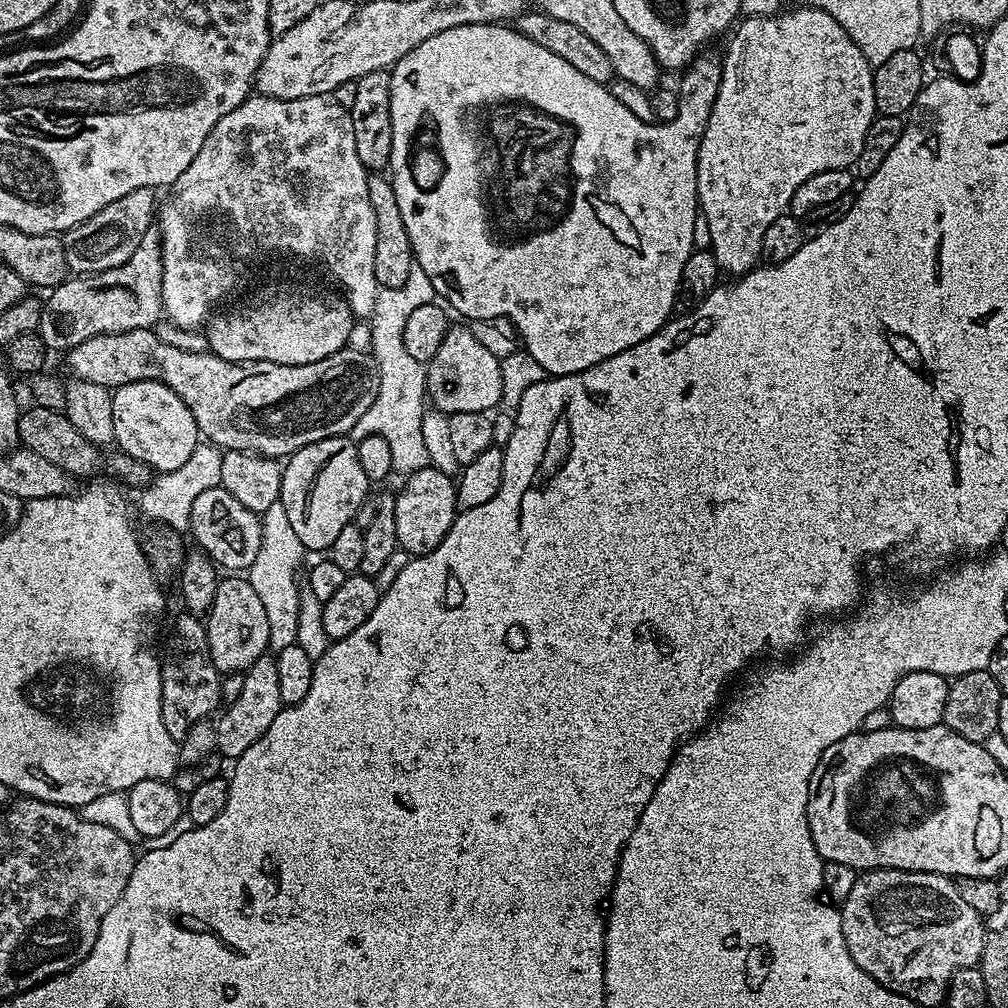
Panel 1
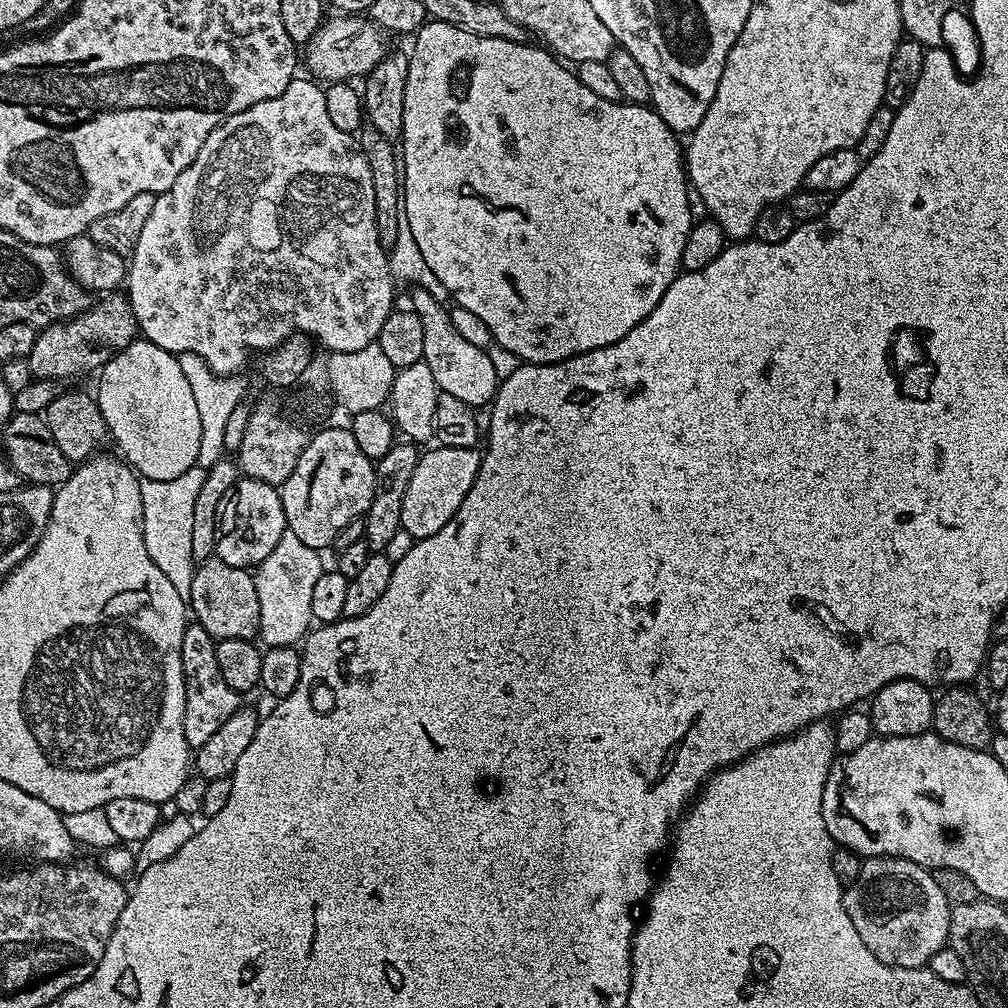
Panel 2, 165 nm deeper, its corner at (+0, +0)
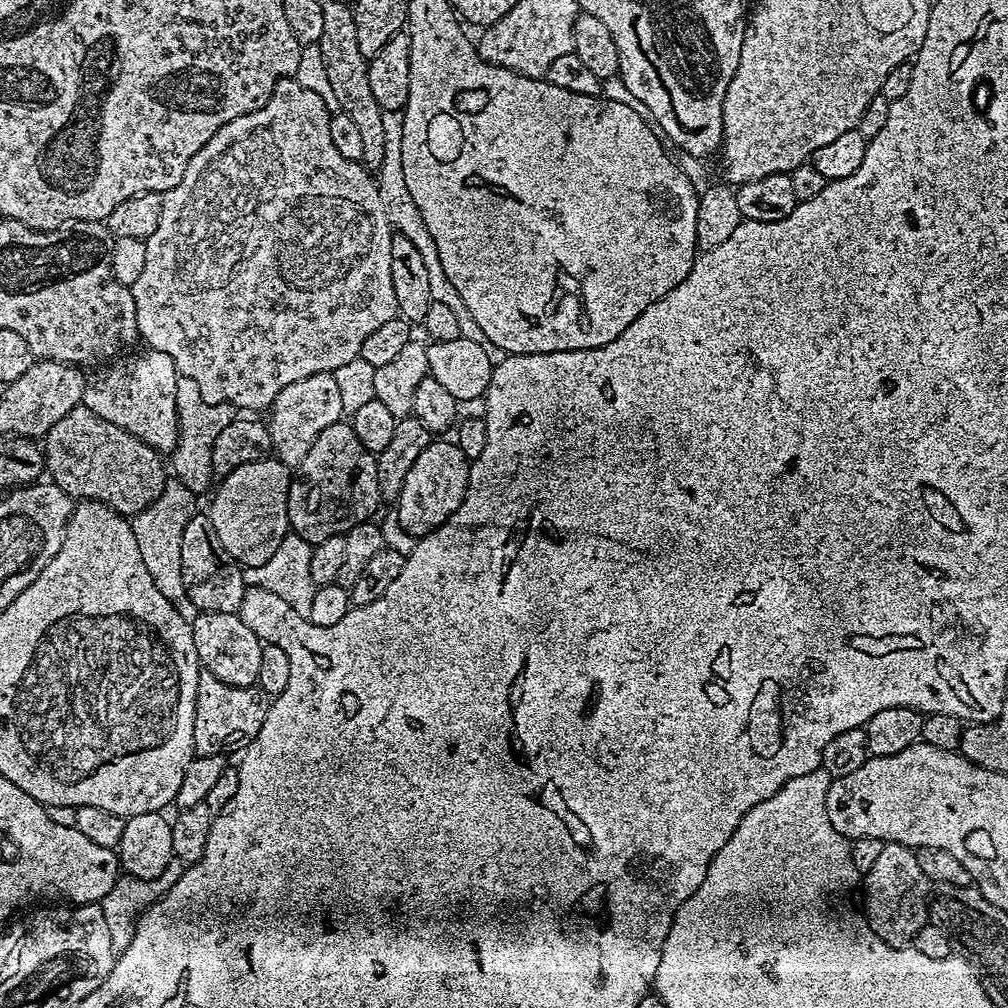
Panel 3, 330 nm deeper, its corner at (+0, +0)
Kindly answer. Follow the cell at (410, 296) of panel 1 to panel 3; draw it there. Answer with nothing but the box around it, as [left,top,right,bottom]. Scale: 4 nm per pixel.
[377,112,506,366]

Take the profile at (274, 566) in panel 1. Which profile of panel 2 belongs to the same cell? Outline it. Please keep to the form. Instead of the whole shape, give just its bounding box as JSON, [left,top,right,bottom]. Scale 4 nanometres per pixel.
[255,529,324,647]

